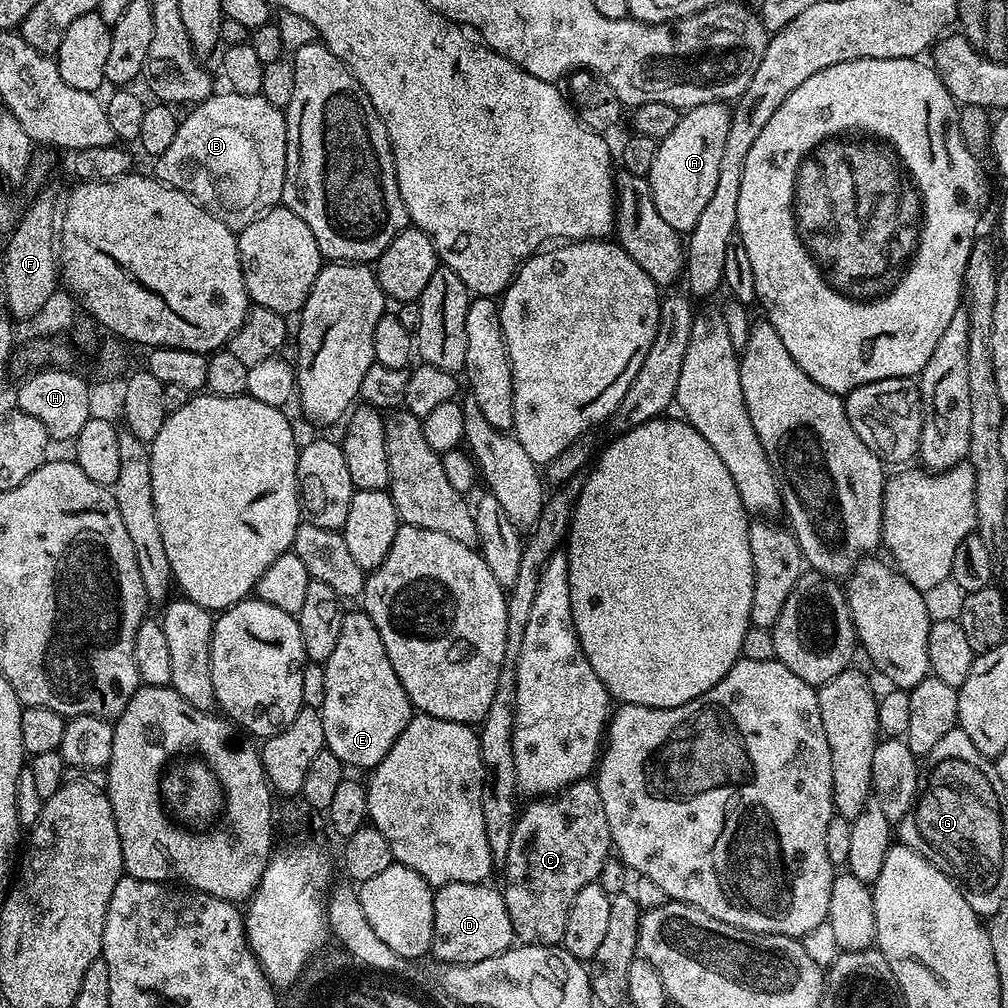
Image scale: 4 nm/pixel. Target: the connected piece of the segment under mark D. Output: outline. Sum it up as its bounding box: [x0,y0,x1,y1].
[431,882,513,965]

